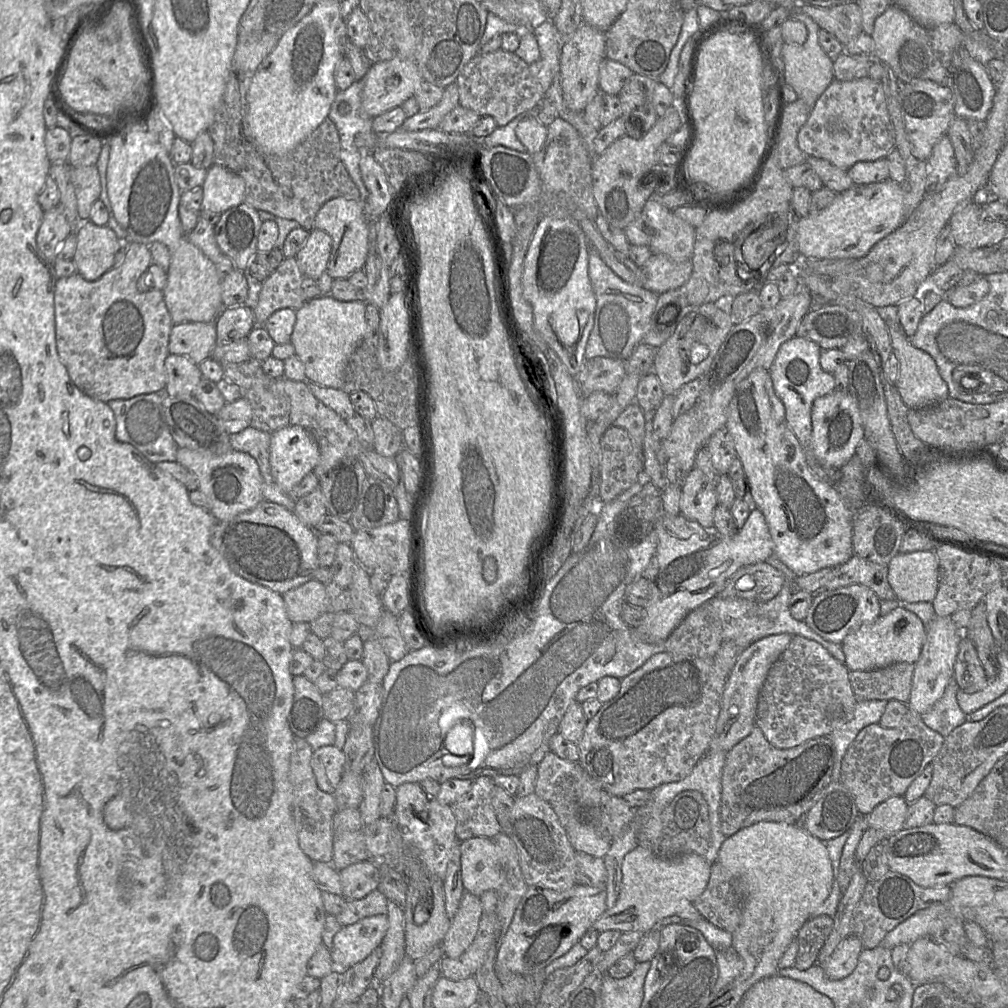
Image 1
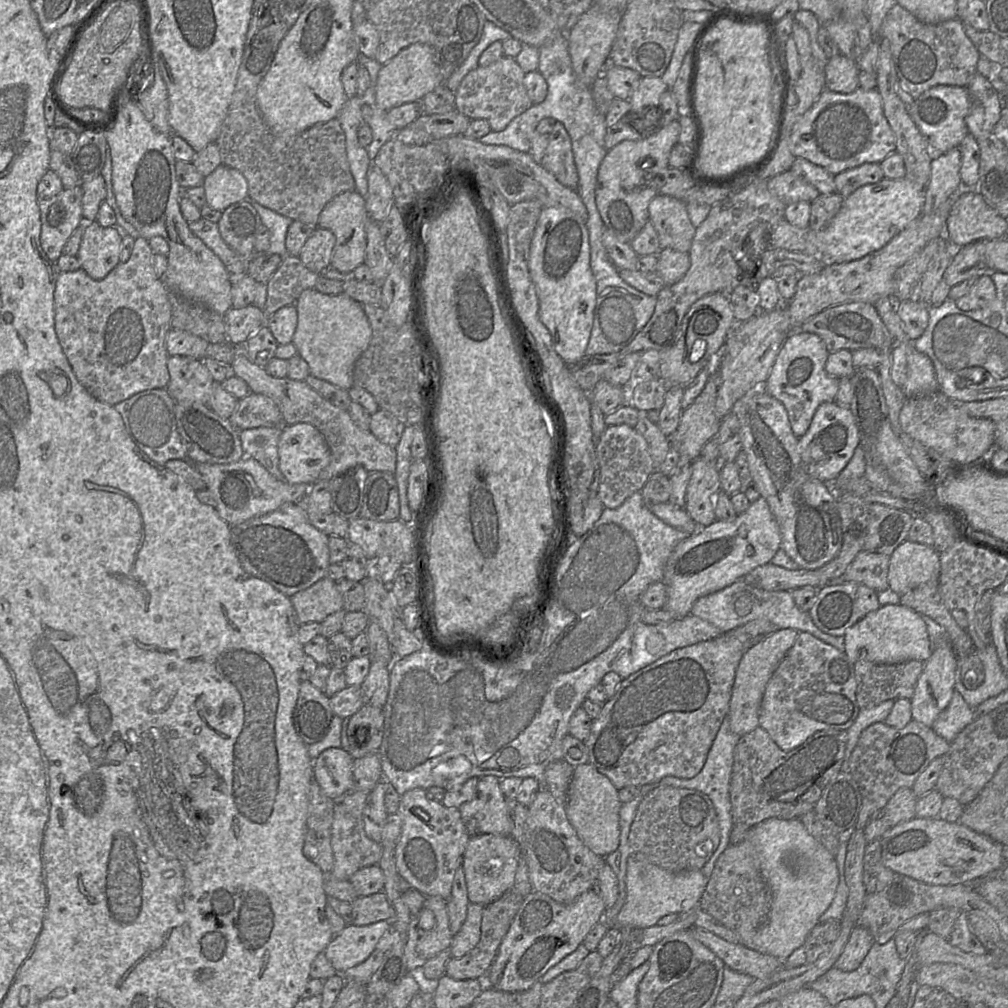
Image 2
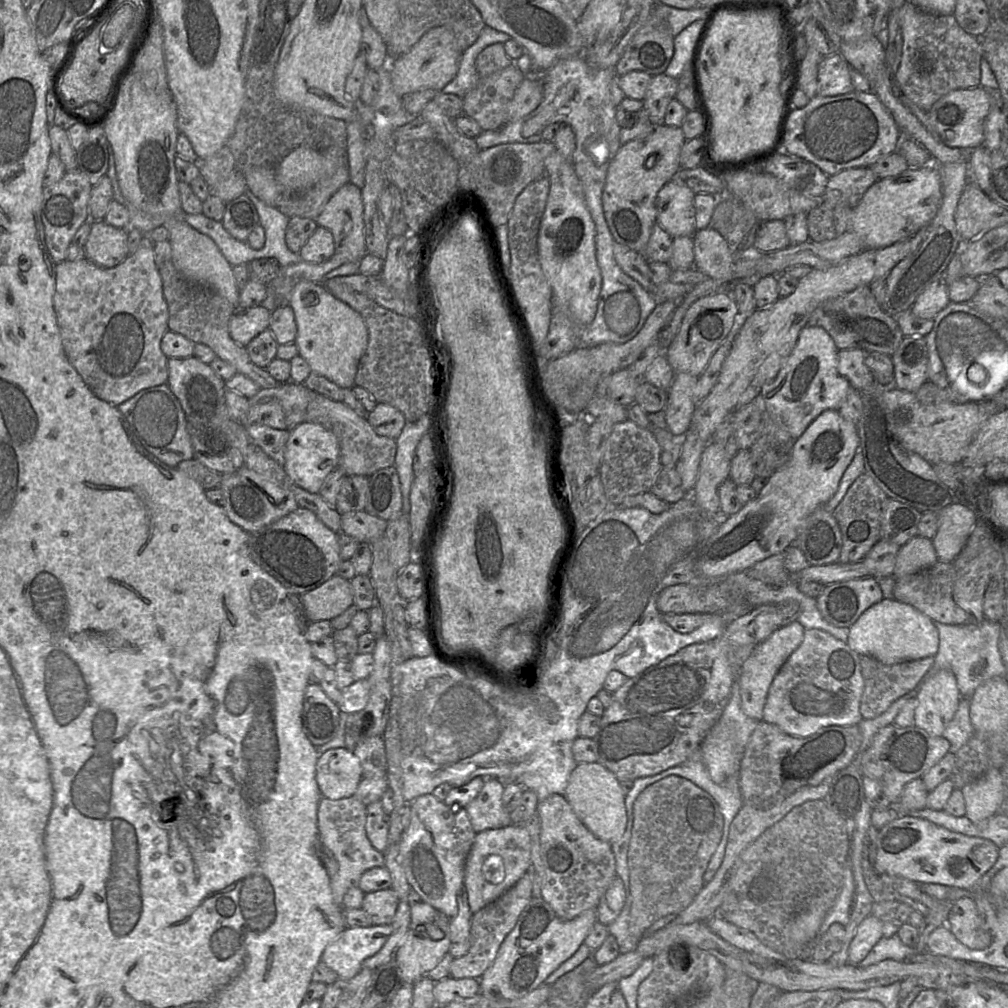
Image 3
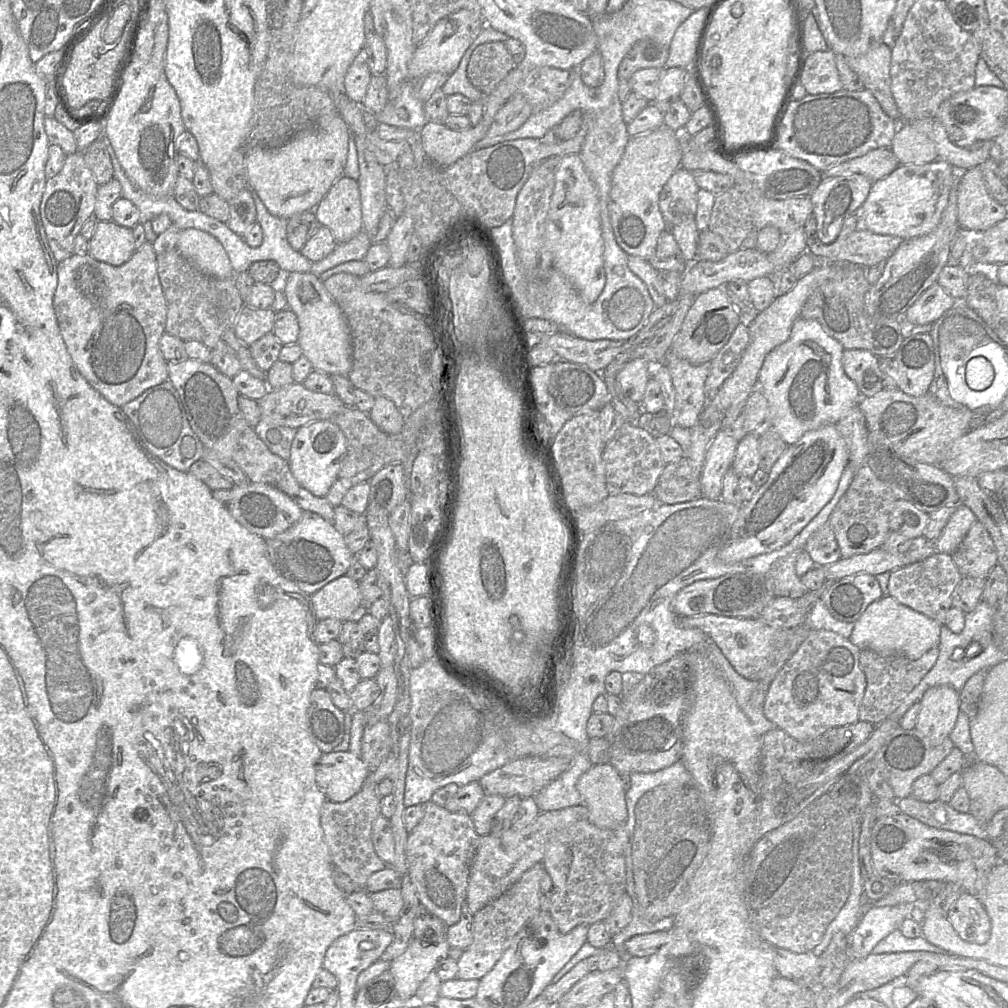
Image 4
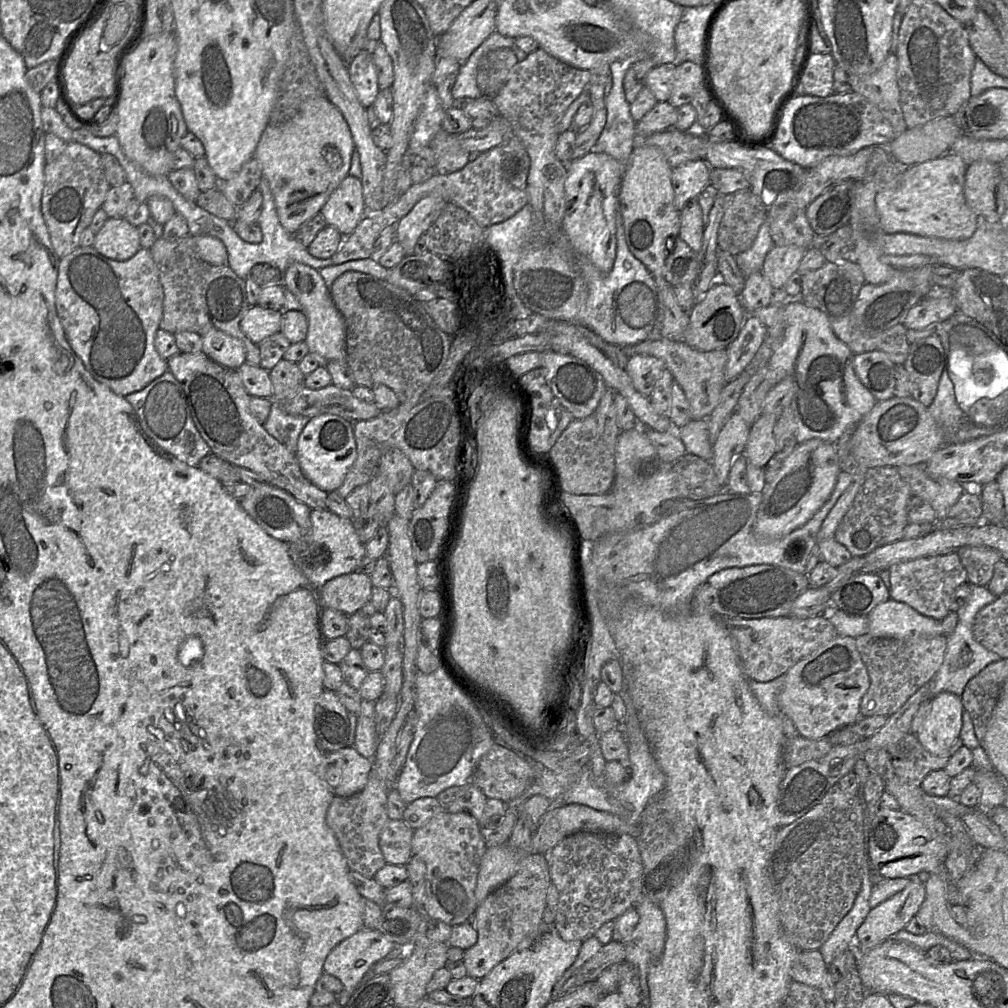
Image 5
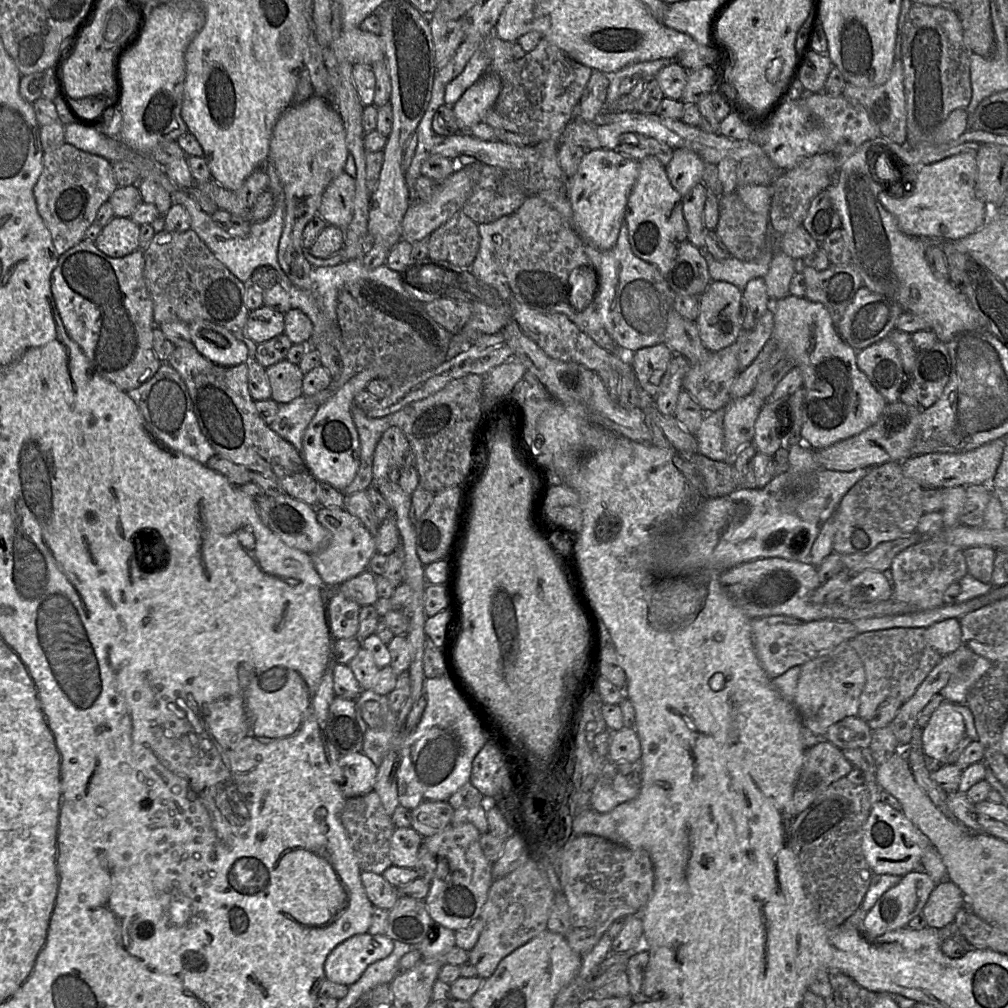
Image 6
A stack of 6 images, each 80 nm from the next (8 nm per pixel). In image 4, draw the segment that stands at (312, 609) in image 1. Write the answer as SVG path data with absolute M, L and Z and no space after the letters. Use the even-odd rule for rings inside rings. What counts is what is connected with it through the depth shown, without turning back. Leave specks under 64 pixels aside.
M346 575L340 576L312 594L311 601L318 620L347 621L362 605L359 582Z

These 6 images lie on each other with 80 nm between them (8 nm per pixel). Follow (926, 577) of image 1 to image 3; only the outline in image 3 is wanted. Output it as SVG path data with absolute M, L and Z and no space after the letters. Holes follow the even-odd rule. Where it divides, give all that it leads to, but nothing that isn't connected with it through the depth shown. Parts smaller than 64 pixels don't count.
M915 536L901 546L891 576L897 580L916 574L935 565L938 561L932 541L924 537Z

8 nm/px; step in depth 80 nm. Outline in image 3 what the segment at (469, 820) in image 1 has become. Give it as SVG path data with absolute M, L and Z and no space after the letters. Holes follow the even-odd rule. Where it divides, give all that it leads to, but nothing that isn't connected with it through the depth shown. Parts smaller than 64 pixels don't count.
M485 779L479 794L464 808L476 834L512 824L510 813L503 805L503 790L500 780Z

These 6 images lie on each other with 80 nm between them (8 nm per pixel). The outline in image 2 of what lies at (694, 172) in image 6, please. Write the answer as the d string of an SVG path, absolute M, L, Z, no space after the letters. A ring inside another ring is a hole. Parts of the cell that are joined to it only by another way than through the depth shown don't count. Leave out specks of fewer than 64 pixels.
M657 194L649 203L649 221L652 222L663 249L671 248L679 252L689 252L695 235L695 227L691 223L687 204L673 196Z

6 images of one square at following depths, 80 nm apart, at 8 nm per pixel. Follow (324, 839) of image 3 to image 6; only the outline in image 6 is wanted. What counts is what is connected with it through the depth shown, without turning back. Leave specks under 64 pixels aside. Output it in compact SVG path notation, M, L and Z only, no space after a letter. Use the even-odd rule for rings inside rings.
M375 790L364 795L347 798L340 814L340 820L349 837L361 871L382 874L384 870L392 865L390 841L395 825L391 816L386 813Z

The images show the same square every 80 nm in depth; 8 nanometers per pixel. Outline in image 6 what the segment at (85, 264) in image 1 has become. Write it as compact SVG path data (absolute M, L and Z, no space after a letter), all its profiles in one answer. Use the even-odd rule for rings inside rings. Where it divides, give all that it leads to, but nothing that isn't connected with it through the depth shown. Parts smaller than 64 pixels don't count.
M114 216L106 224L96 240L97 248L110 257L124 257L139 246L140 225L130 217Z

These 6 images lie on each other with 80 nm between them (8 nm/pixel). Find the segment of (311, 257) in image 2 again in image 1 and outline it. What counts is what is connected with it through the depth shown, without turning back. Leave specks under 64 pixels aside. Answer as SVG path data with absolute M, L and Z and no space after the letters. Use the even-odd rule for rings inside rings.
M312 229L295 256L301 273L309 279L318 280L326 272L332 247L331 237L324 231Z

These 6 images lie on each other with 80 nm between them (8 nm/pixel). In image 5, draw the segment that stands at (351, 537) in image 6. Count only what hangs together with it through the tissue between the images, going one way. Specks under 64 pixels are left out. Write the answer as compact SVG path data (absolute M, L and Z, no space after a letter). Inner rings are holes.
M311 509L311 529L301 539L289 543L289 552L297 569L317 588L329 580L355 571L365 555L365 544L360 540L351 519L342 518L329 509Z

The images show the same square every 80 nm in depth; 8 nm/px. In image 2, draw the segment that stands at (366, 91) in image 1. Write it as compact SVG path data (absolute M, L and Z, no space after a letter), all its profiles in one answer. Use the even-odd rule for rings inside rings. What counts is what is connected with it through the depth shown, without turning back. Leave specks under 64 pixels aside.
M415 43L382 65L375 85L376 102L385 111L404 103L420 102L424 95L442 83L445 81L434 60L433 48L425 43Z

